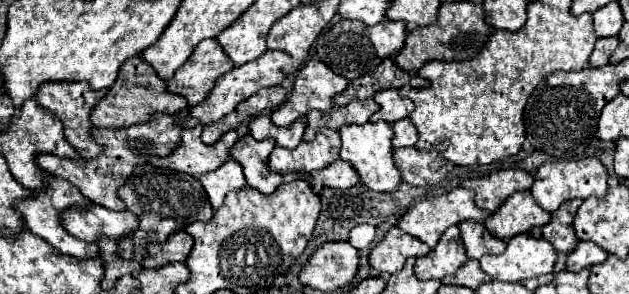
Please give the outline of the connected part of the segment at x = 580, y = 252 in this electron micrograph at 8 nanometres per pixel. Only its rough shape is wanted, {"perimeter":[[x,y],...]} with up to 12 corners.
{"perimeter":[[589,241],[567,255],[567,269],[581,271],[603,263],[607,251]]}

